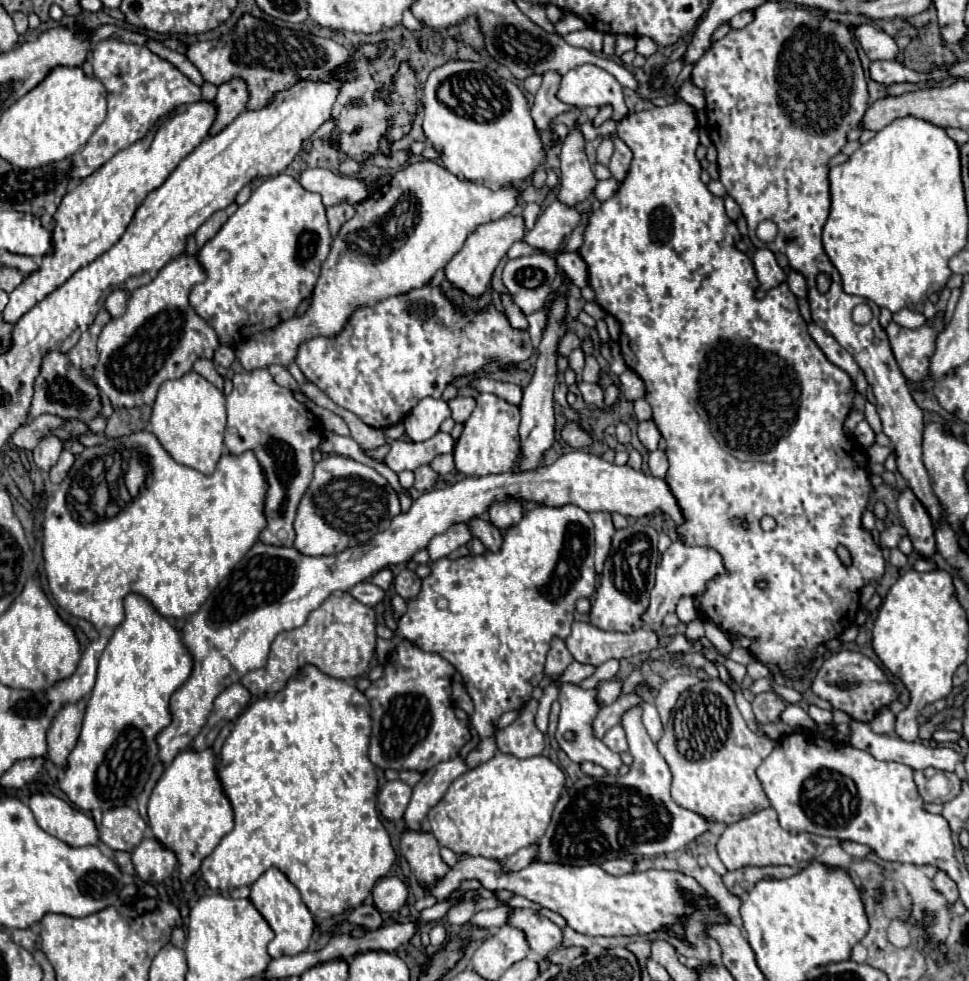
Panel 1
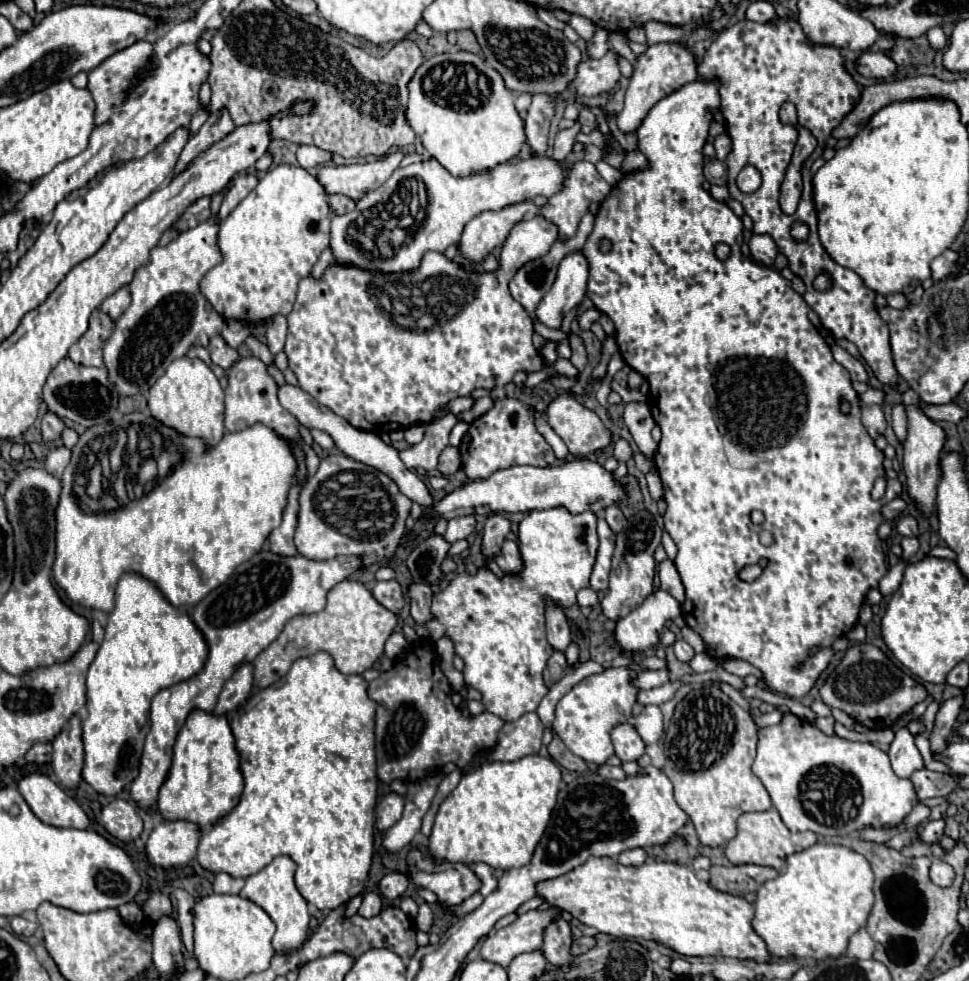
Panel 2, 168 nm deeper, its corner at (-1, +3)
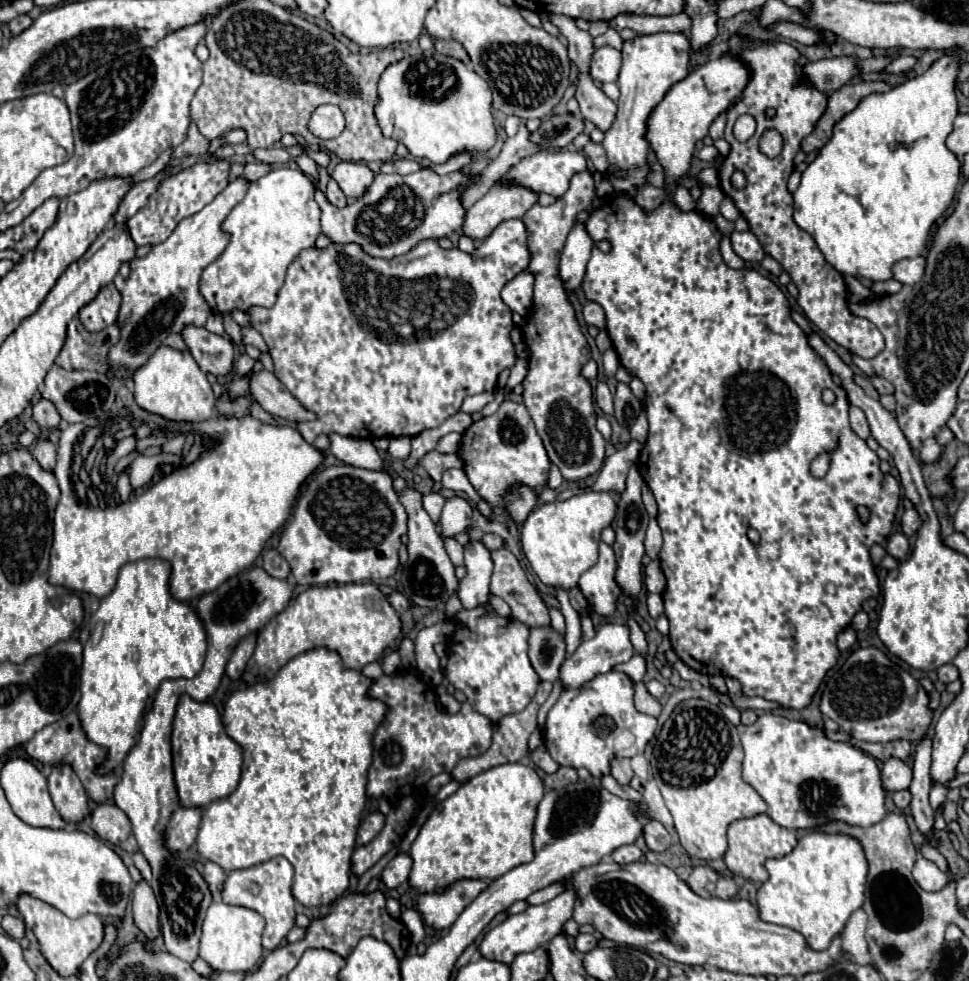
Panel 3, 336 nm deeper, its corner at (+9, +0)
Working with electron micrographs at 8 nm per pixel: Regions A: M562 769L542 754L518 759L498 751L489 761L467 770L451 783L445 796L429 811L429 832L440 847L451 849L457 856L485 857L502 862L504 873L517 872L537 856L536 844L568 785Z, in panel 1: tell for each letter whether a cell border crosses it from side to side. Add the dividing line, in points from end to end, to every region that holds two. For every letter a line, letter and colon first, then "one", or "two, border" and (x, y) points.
A: two, border (535, 845), (531, 844), (519, 848), (513, 854), (507, 856), (503, 862)

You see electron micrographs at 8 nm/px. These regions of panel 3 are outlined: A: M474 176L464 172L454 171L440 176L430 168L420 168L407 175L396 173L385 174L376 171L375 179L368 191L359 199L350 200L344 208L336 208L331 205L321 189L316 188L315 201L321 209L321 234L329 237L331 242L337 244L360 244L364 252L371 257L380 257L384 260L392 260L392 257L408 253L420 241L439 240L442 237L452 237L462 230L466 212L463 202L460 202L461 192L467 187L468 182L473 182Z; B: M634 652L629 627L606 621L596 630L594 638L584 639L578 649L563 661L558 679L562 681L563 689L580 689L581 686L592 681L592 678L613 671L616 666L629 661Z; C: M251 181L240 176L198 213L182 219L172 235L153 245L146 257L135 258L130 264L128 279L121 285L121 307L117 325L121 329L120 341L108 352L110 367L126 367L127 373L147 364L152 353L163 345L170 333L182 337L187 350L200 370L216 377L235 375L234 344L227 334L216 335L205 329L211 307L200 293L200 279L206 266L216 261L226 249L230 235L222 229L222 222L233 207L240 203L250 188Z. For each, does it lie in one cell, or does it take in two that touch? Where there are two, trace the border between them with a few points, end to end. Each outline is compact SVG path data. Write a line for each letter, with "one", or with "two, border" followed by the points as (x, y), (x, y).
A: one
B: one
C: two, border (204, 327), (187, 323), (179, 334)

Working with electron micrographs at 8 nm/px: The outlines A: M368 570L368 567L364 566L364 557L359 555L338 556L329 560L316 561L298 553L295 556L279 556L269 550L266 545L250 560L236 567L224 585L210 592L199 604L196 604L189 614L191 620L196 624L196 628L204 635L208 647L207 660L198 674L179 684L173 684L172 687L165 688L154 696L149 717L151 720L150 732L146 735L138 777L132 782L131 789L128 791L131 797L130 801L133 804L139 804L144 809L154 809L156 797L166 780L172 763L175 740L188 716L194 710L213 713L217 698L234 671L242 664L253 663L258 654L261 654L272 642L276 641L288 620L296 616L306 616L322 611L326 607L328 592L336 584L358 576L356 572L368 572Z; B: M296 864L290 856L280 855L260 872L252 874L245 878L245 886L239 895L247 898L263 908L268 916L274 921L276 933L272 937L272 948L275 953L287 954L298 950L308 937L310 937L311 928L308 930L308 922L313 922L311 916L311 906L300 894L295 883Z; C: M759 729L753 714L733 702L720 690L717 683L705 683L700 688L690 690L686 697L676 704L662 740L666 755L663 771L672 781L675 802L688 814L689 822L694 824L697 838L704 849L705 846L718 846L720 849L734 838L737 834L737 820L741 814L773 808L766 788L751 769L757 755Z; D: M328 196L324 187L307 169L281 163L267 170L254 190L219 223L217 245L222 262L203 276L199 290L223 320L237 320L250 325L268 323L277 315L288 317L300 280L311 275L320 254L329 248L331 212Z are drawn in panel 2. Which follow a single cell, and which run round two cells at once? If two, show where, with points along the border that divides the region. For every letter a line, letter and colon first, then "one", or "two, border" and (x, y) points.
A: one
B: one
C: one
D: one

